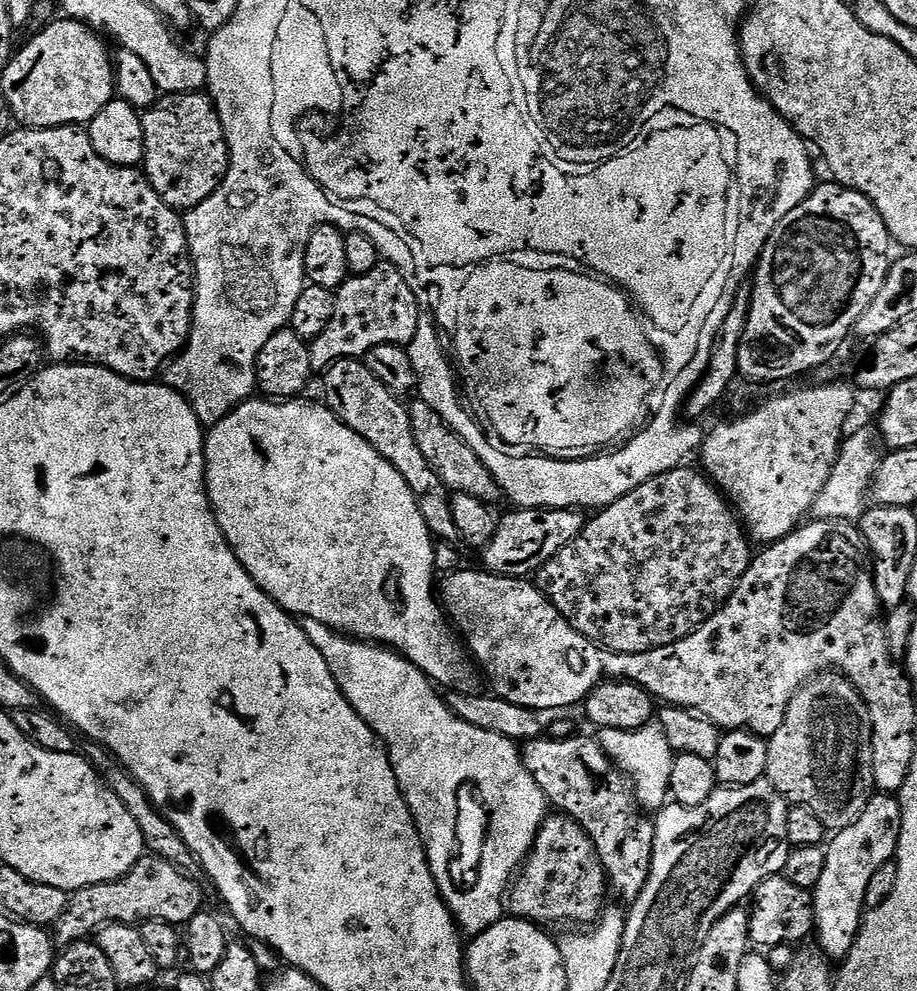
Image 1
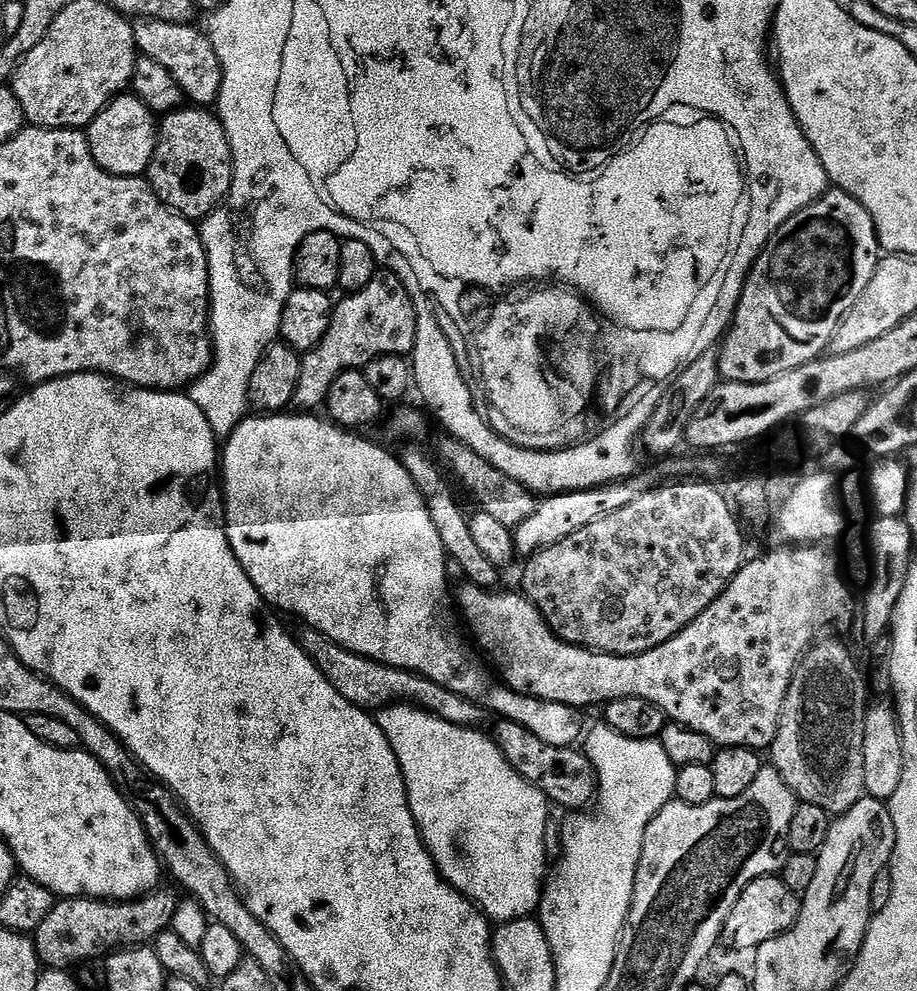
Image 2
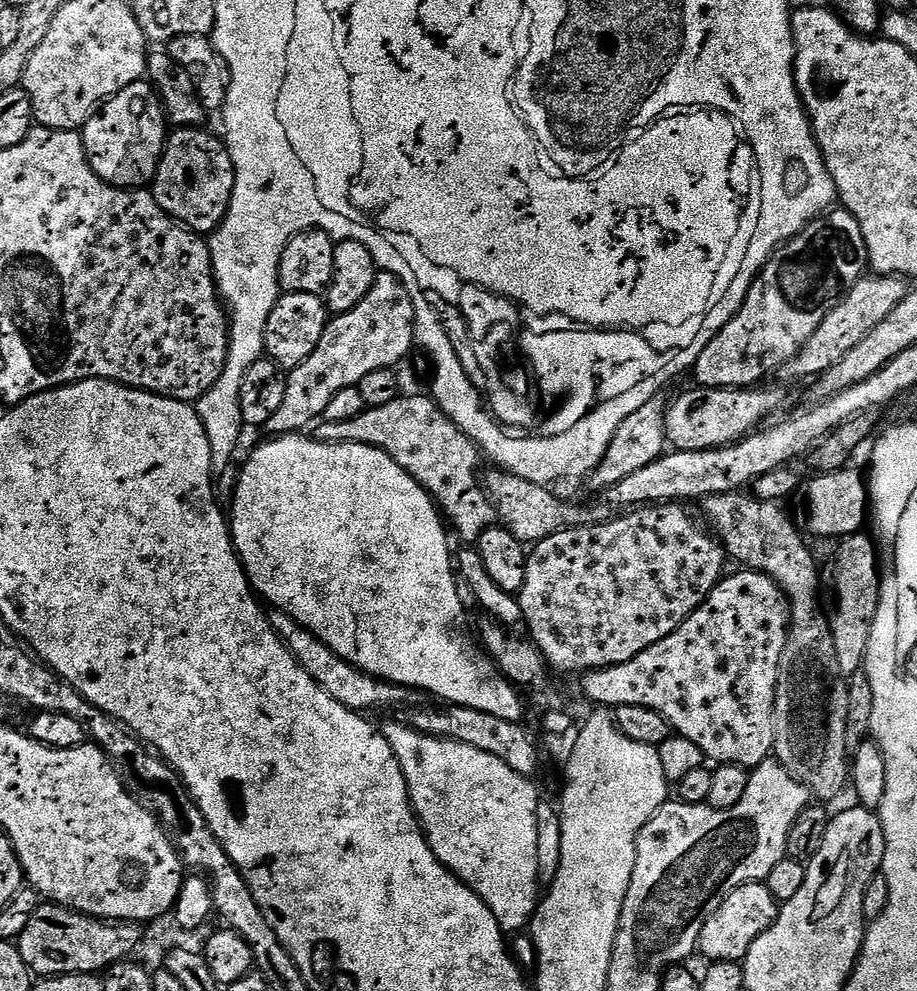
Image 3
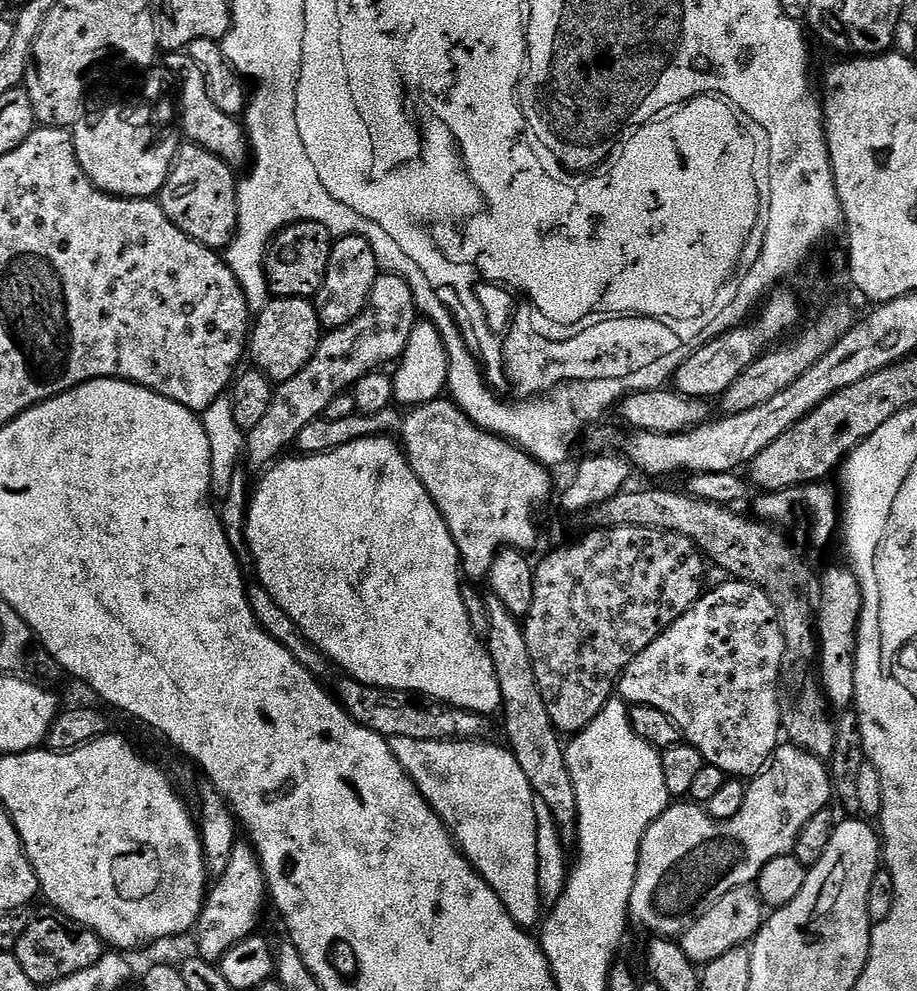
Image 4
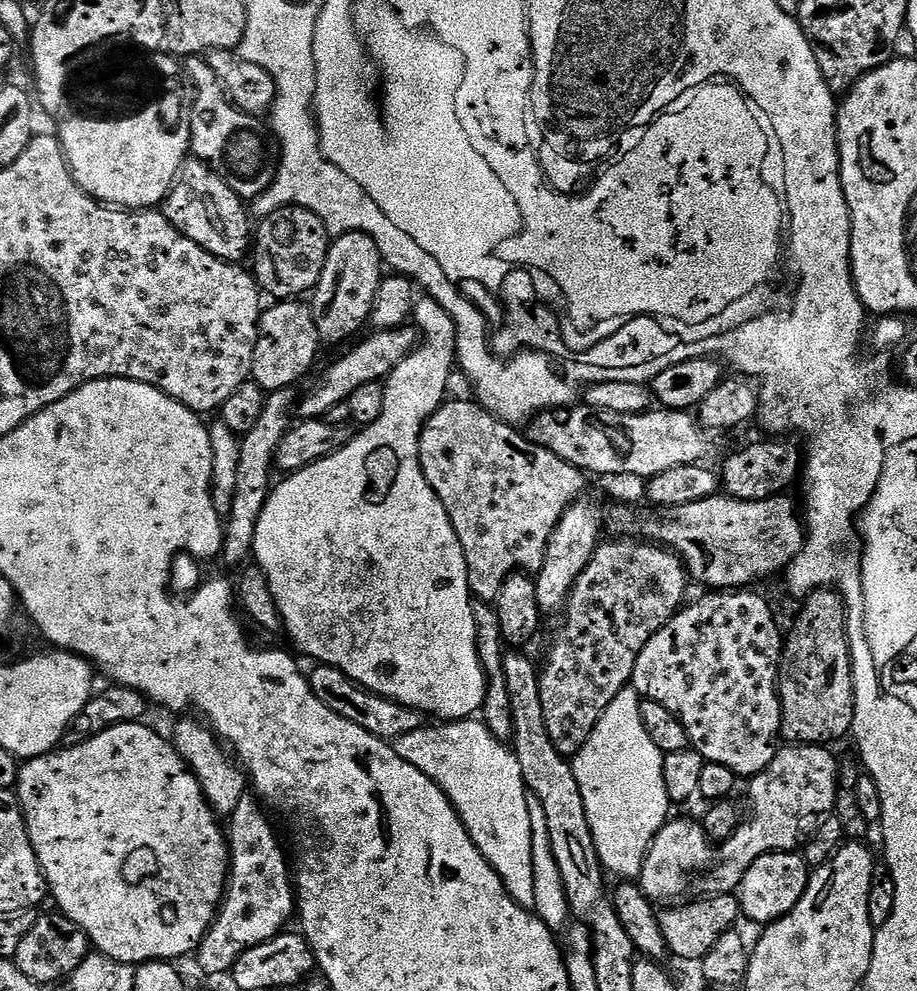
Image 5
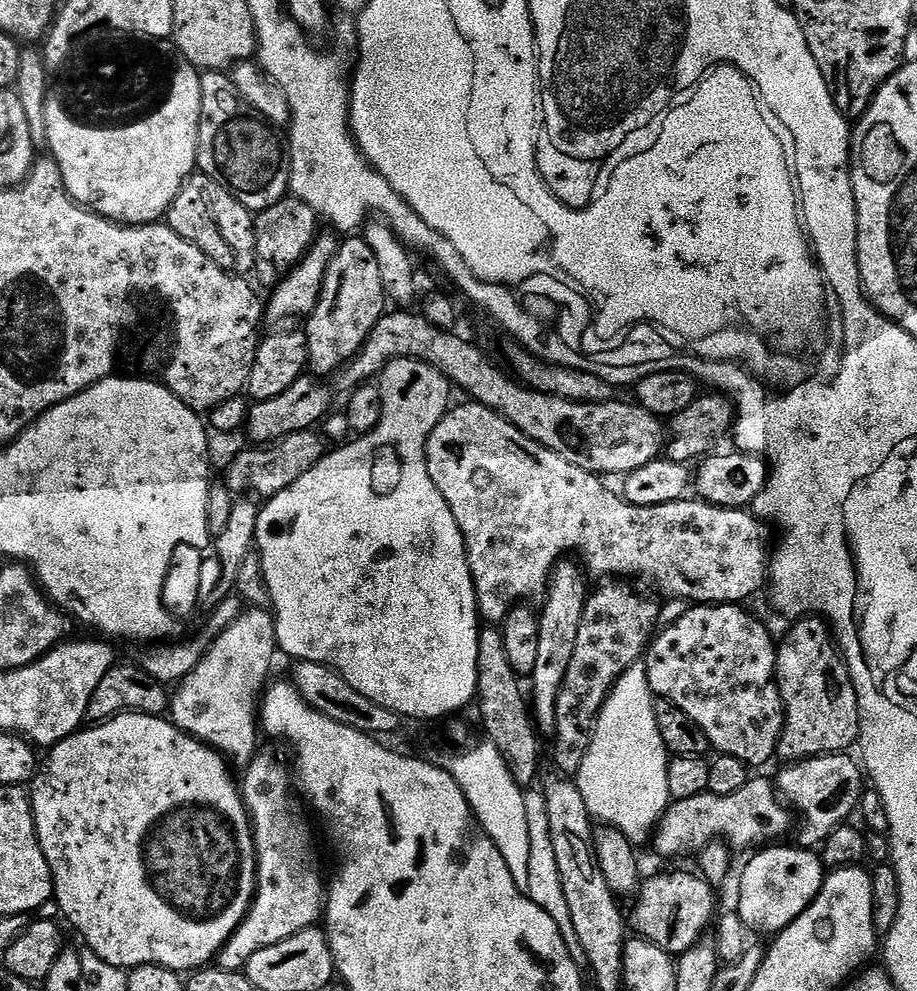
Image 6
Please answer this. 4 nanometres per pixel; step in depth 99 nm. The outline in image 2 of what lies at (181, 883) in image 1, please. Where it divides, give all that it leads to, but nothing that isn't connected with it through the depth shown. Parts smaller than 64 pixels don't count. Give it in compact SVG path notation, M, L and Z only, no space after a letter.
M164 886L135 900L93 900L91 896L57 899L50 914L35 930L36 953L45 969L68 970L71 964L103 957L118 948L151 945L158 934L171 929L177 903L178 896L167 892Z

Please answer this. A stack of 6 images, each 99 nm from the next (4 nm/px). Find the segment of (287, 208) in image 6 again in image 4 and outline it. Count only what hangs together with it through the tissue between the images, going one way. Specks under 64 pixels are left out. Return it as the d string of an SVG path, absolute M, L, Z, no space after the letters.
M313 220L288 224L276 233L264 257L264 269L268 275L268 286L273 297L315 297L322 282L326 282L326 266L330 266L330 250L334 237L326 226Z

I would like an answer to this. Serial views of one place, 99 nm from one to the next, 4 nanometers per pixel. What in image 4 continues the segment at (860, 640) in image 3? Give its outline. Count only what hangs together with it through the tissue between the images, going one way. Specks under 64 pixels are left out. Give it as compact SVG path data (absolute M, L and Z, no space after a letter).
M851 567L828 568L819 573L820 599L816 601L816 631L820 642L820 680L833 709L853 707L856 698L856 633L861 631L864 595L860 580Z

